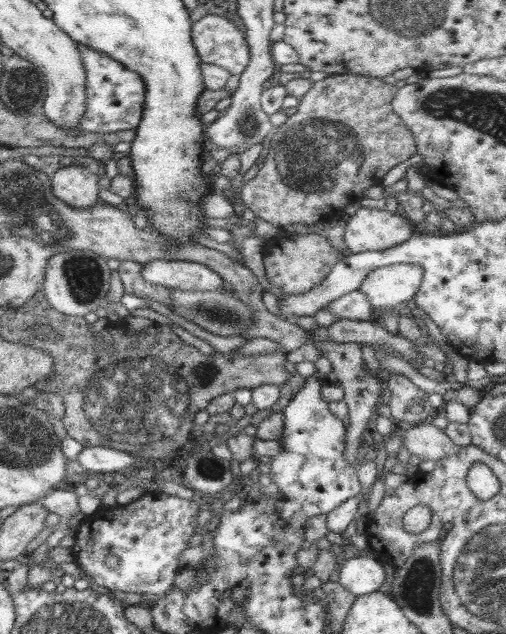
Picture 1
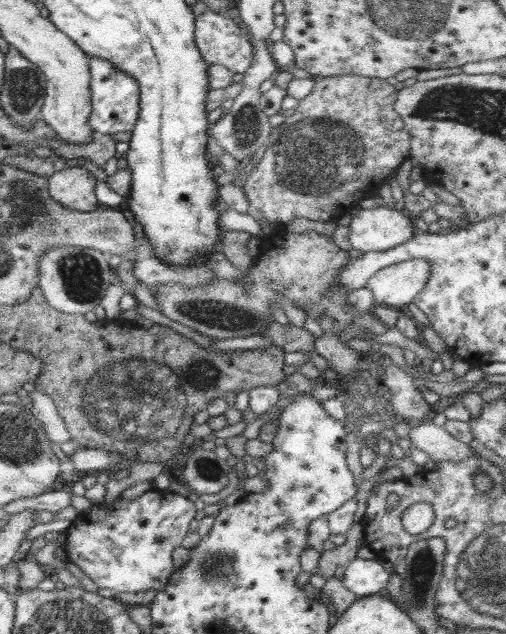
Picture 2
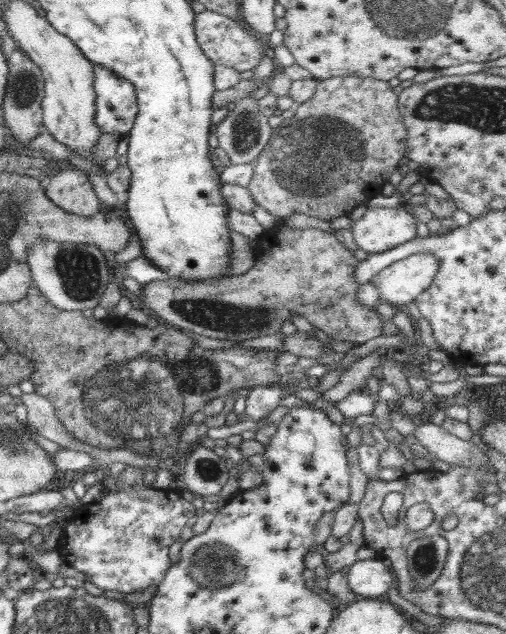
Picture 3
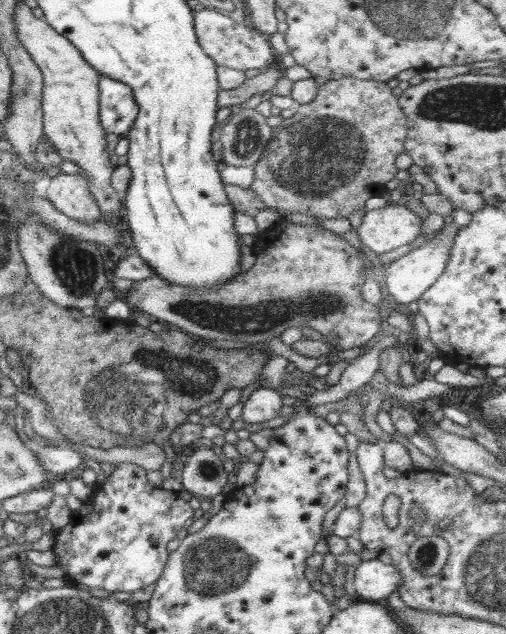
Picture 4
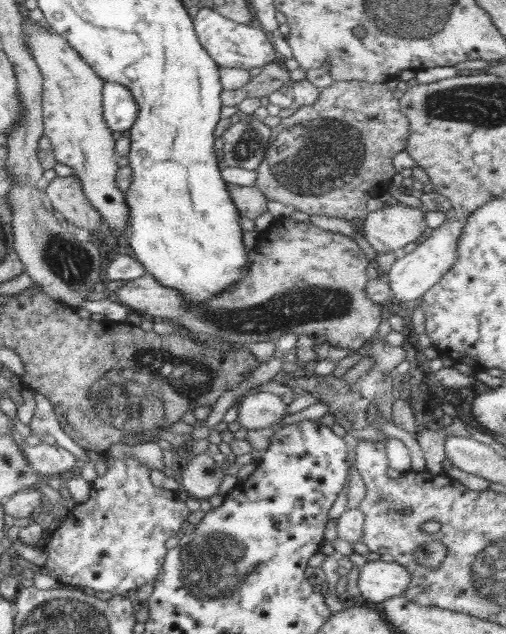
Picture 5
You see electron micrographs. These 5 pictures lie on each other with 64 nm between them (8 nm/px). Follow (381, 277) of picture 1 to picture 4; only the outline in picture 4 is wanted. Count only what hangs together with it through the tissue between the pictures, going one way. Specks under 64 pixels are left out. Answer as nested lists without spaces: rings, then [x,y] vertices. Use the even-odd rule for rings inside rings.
[[[454,222],[445,224],[442,230],[428,236],[426,245],[412,249],[408,254],[384,266],[384,281],[388,288],[388,296],[392,296],[392,305],[407,305],[409,302],[417,301],[420,295],[442,275],[456,231],[458,224]]]

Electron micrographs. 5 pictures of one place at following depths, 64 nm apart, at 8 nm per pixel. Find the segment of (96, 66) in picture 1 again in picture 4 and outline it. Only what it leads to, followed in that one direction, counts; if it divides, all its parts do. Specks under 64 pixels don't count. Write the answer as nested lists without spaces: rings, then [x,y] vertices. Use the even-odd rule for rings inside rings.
[[[99,75],[100,125],[107,134],[123,135],[131,130],[139,106],[136,104],[130,86]]]

